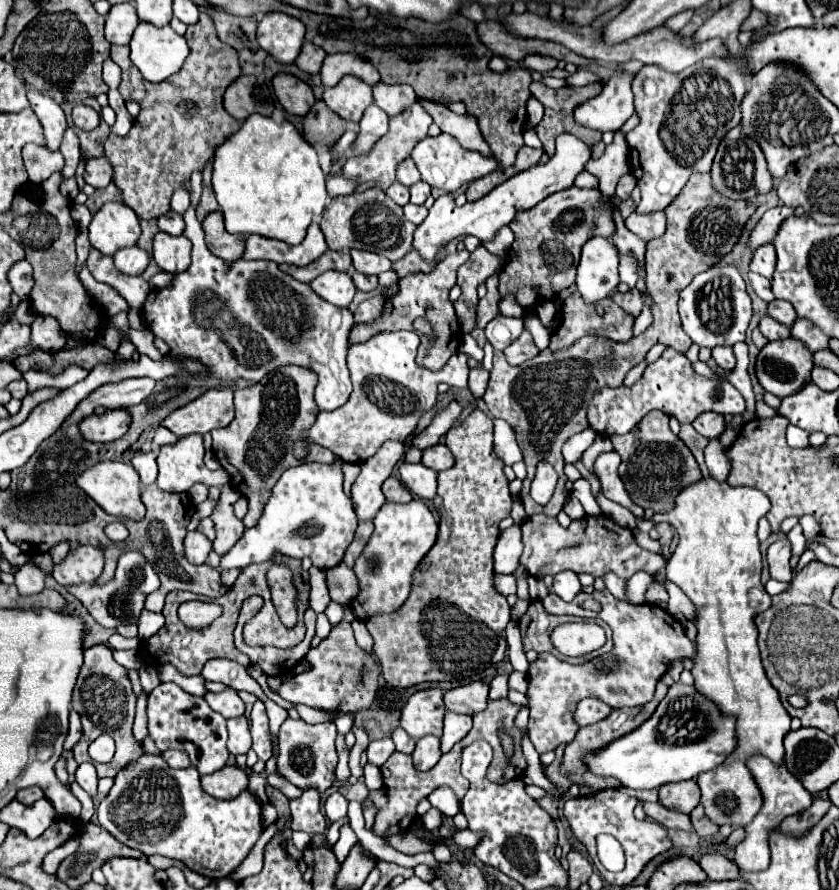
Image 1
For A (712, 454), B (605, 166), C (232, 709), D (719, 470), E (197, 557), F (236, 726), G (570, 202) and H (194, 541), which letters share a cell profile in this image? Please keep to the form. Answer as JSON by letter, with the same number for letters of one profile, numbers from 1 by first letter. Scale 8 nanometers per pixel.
{"A":1,"B":2,"C":3,"D":1,"E":4,"F":5,"G":6,"H":4}

